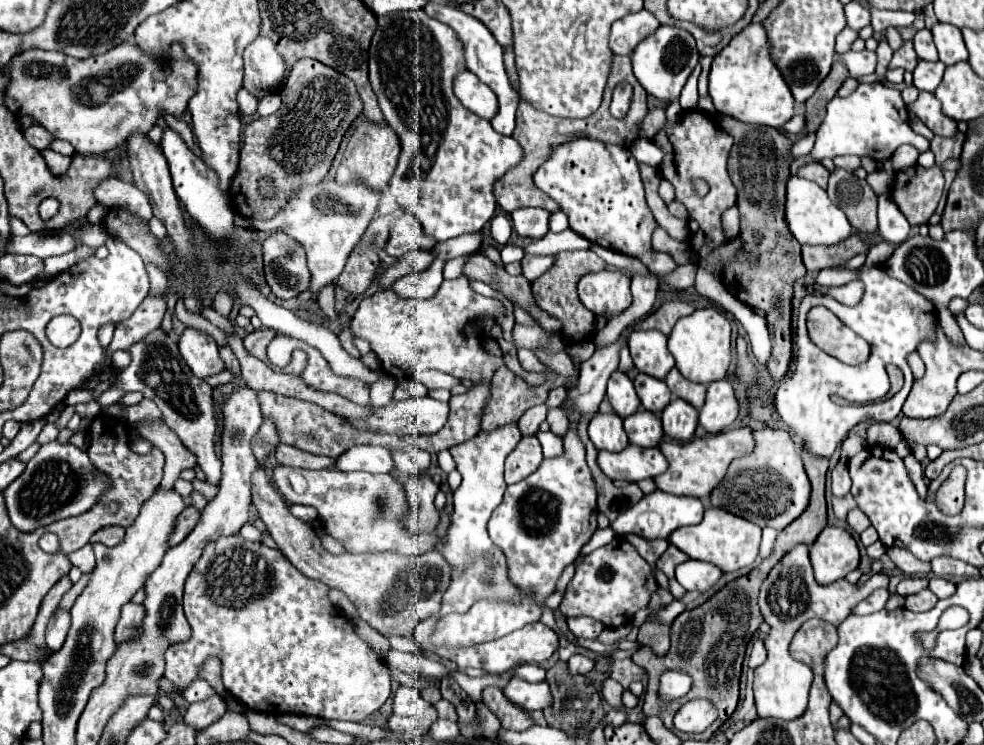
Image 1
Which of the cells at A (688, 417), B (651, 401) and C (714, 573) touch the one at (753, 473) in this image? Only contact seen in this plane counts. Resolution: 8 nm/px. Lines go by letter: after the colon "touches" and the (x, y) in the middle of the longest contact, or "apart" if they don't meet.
A: apart
B: apart
C: apart

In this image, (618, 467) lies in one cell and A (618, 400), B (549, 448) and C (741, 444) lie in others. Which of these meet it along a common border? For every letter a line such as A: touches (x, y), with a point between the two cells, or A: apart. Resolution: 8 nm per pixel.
A: apart
B: apart
C: touches (667, 462)

